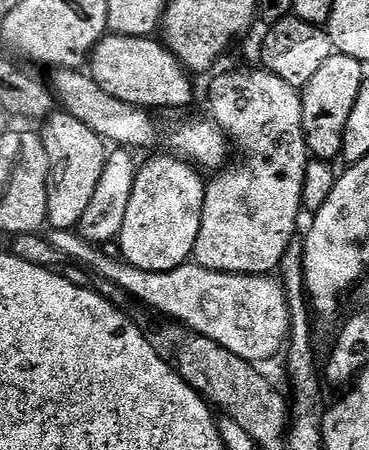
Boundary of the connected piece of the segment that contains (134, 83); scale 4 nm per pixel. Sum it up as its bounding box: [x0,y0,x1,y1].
[89,35,192,107]

